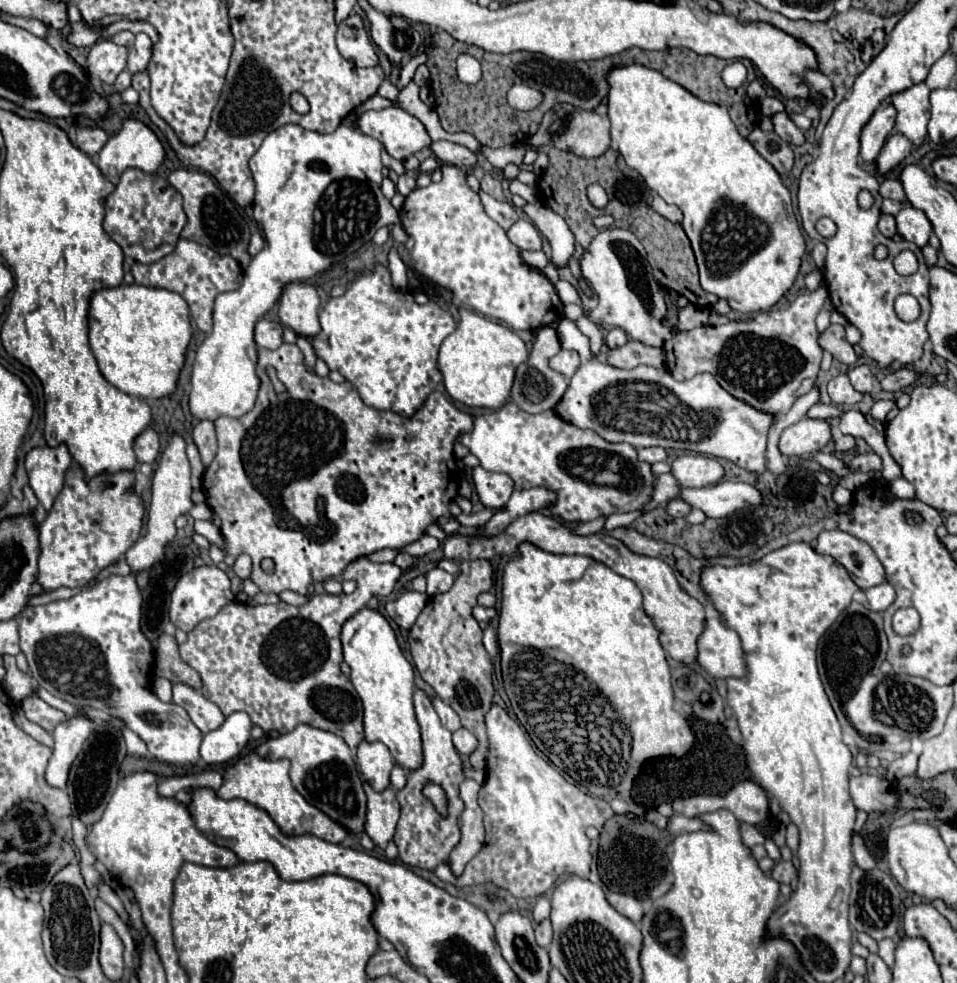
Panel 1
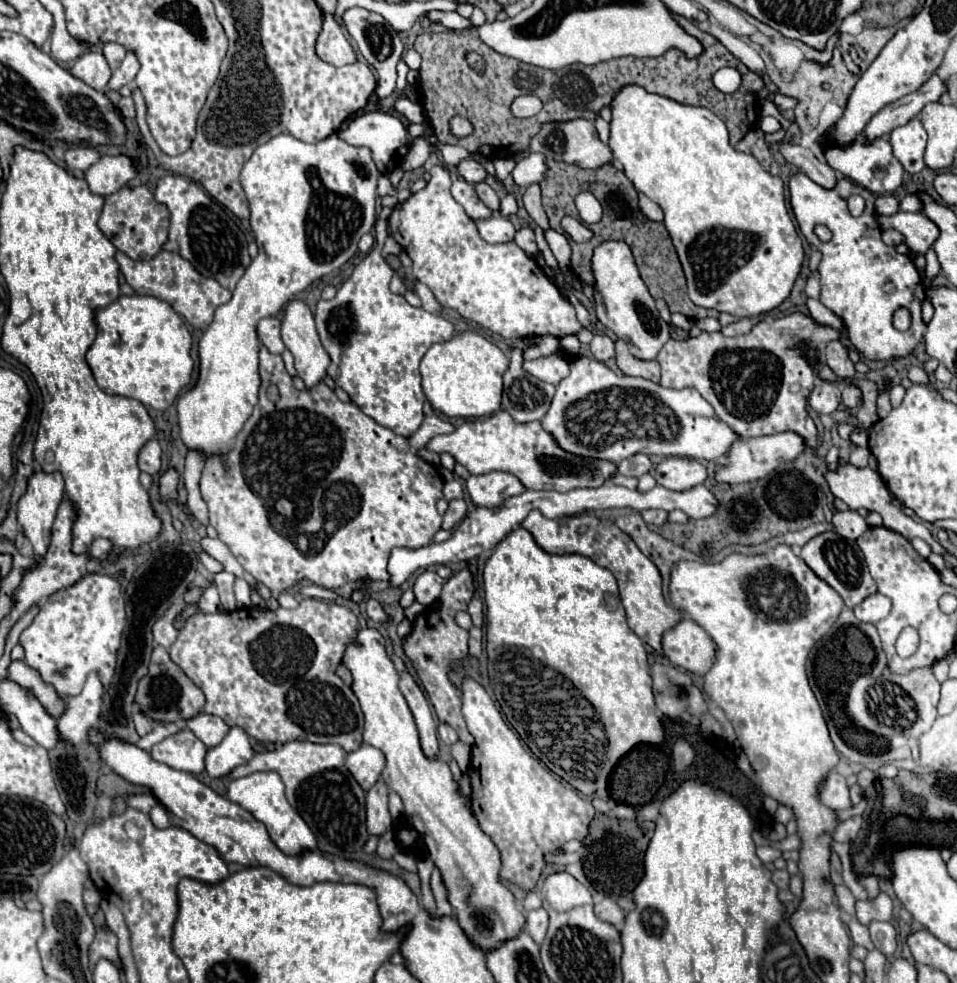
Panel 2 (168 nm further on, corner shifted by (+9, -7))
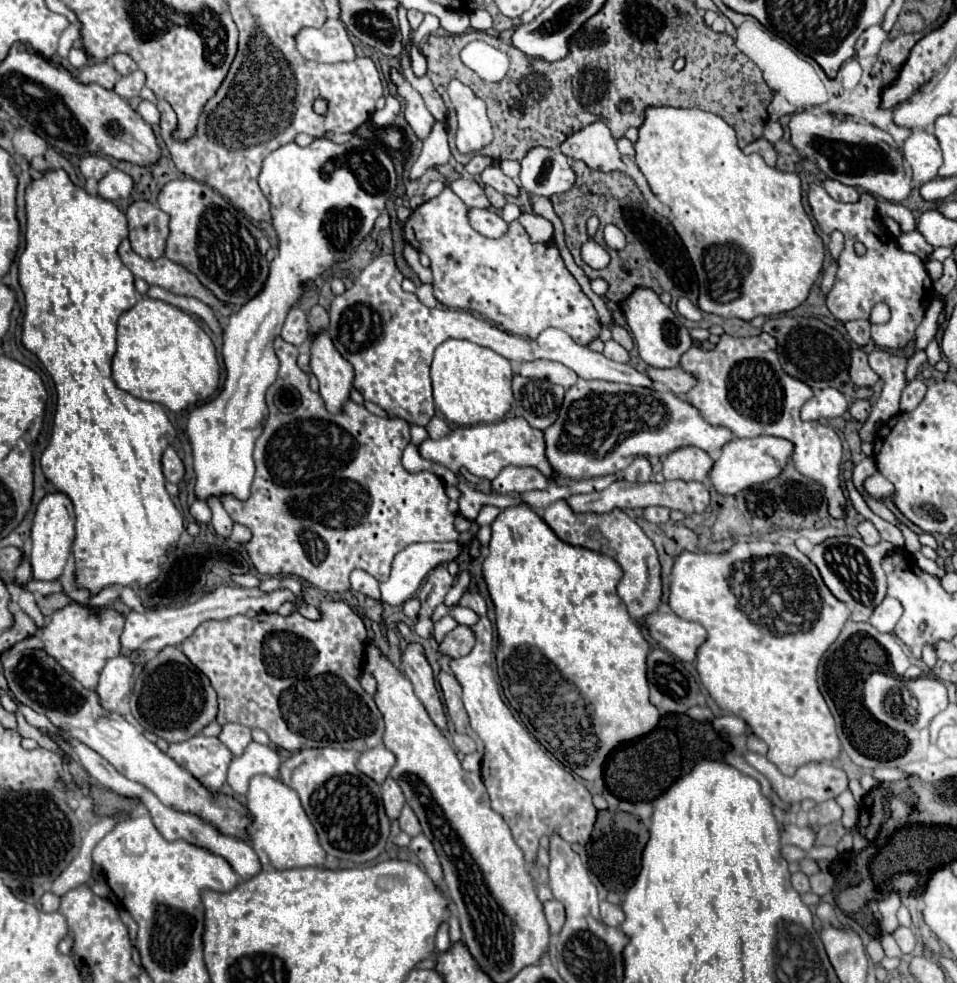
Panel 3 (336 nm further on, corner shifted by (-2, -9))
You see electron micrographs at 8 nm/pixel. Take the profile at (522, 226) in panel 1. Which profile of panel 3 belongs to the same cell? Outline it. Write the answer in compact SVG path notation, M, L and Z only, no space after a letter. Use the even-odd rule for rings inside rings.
M468 209L468 217L470 217L470 223L472 227L486 235L486 237L492 237L492 239L498 239L502 235L506 235L508 231L508 223L494 211L488 211L488 209Z

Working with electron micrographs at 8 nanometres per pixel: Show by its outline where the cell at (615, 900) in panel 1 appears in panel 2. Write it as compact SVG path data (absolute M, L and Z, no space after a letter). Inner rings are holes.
M605 899L605 901L597 903L597 905L595 905L595 915L597 915L601 921L607 921L607 923L615 925L617 929L623 927L623 921L625 921L623 909L621 909L613 899Z

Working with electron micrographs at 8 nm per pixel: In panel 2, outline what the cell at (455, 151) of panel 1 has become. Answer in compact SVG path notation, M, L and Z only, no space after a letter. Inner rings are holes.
M473 159L461 161L461 163L457 165L457 169L459 169L459 173L465 177L465 181L469 181L469 183L481 183L481 181L487 179L485 167L483 167L481 163L473 161Z

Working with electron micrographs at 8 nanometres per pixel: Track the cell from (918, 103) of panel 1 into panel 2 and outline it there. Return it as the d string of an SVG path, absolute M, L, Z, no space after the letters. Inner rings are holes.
M913 119L891 133L893 155L901 161L903 169L911 175L921 173L921 169L925 167L923 163L925 143L927 143L927 133L919 119Z

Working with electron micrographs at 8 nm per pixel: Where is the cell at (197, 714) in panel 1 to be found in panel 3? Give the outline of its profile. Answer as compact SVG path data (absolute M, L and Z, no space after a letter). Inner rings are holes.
M226 723L218 739L232 751L232 755L240 755L246 749L248 741L252 741L252 735L250 735L250 729L240 723Z

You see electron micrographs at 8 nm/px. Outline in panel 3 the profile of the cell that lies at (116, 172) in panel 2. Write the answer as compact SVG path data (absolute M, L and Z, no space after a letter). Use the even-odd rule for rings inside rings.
M112 169L98 181L98 195L108 201L124 199L130 193L132 193L132 177L126 175L124 171Z

